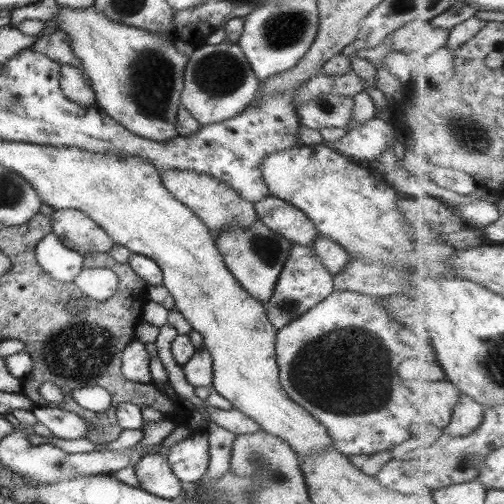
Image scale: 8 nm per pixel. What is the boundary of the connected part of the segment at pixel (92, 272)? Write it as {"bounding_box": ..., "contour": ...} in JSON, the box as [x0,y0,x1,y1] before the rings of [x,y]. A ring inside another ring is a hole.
{"bounding_box":[73,267,117,302],"contour":[[[81,267],[79,274],[73,278],[73,284],[84,295],[97,302],[103,302],[116,291],[117,275],[111,269],[104,267]]]}

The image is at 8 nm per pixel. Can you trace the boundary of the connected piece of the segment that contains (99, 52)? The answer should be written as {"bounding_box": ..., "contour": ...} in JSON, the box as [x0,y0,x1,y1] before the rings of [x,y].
{"bounding_box":[49,5,187,144],"contour":[[[93,5],[85,9],[59,7],[56,16],[49,22],[56,22],[58,24],[56,30],[67,33],[65,41],[69,45],[70,53],[79,59],[79,65],[94,95],[95,107],[129,132],[133,132],[135,136],[155,140],[159,144],[165,144],[167,140],[177,137],[175,113],[180,104],[187,57],[178,53],[175,46],[169,44],[167,40],[161,40],[161,36],[157,36],[157,33],[108,20],[101,12],[96,12]]]}

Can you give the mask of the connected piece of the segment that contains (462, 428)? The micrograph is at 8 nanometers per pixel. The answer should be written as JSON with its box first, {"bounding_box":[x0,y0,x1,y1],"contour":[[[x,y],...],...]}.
{"bounding_box":[440,392,485,437],"contour":[[[462,392],[461,401],[455,406],[449,426],[440,431],[453,437],[470,436],[484,424],[485,406]]]}

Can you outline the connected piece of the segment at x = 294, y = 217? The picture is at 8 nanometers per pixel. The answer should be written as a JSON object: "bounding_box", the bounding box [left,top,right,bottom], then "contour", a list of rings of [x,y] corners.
{"bounding_box":[252,195,318,246],"contour":[[[267,195],[252,206],[263,225],[293,245],[312,246],[318,236],[317,229],[307,216],[284,200]]]}

